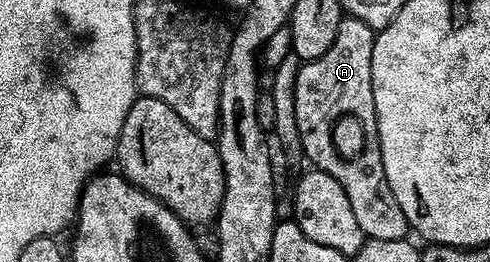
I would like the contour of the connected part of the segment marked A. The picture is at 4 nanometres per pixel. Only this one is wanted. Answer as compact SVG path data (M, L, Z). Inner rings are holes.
M352 17L342 18L331 49L327 49L323 57L300 64L301 72L293 87L293 111L297 114L296 130L299 135L321 135L321 139L325 139L317 151L329 151L329 155L312 155L308 162L313 164L316 159L321 159L320 170L339 181L349 205L349 215L352 222L353 219L357 222L362 236L379 241L395 241L406 238L411 228L407 217L403 217L403 209L399 209L399 201L395 201L395 193L391 193L391 183L385 180L383 173L382 149L377 136L375 88L371 81L371 53L374 46L374 28ZM313 119L321 121L321 131L313 131ZM353 119L364 124L364 150L352 155L341 155L341 151L349 151L349 143L336 143L335 135L339 134L341 139L352 135Z

